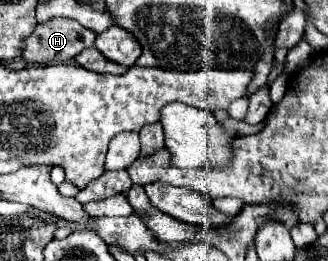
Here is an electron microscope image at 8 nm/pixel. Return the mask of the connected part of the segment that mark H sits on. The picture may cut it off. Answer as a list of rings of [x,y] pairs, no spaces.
[[[50,19],[38,23],[32,35],[24,39],[22,59],[38,65],[60,65],[72,61],[80,51],[94,47],[96,33],[74,19]]]

